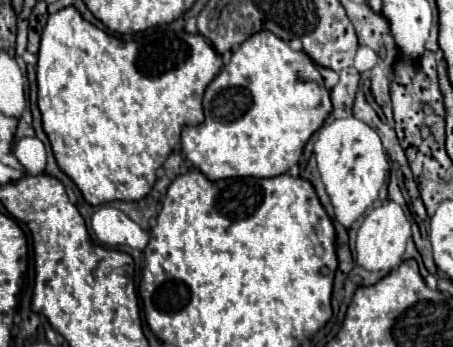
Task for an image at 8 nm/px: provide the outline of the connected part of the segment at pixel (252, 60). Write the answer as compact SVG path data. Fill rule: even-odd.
M270 31L254 33L234 53L204 93L206 121L182 129L182 151L210 181L228 177L276 177L298 163L306 141L330 115L330 93L316 63L304 51L294 51Z

